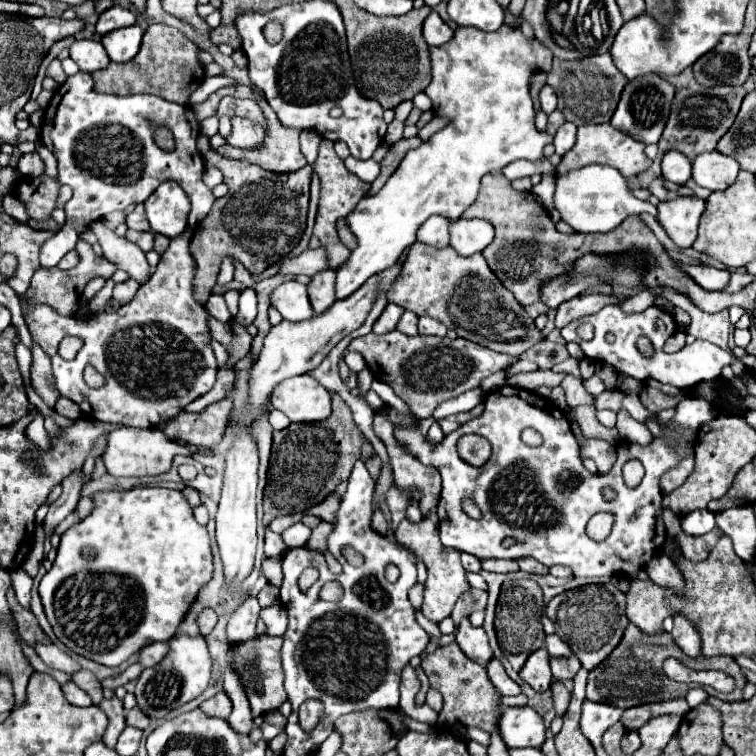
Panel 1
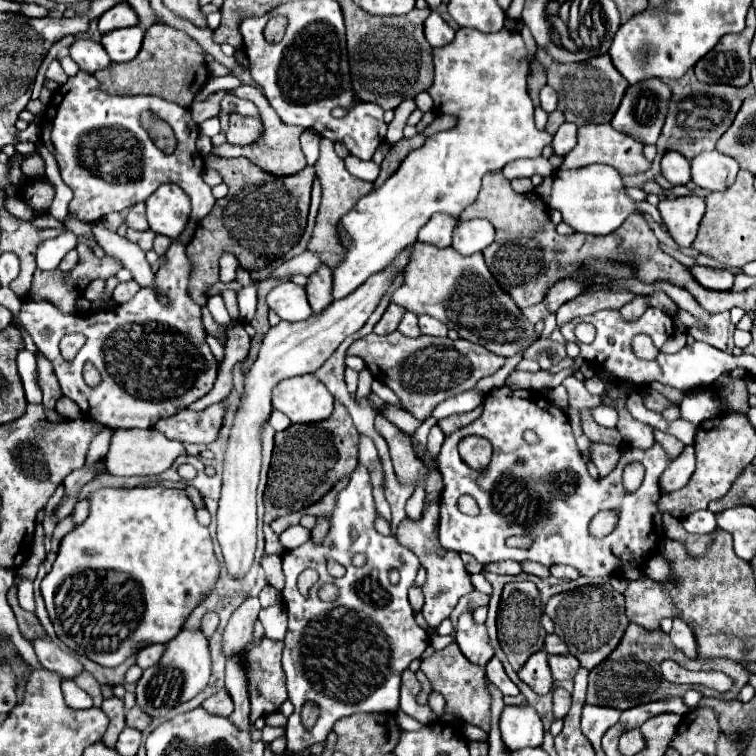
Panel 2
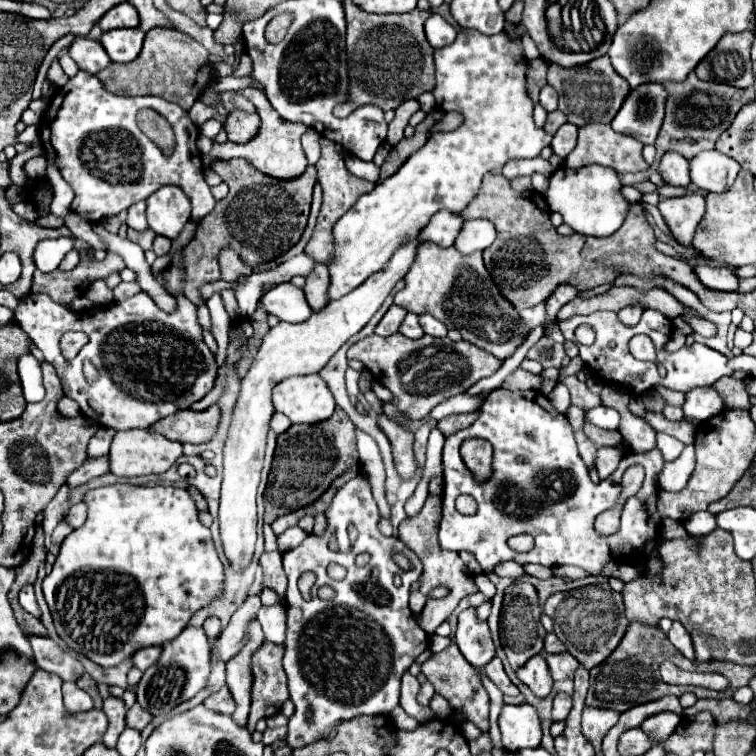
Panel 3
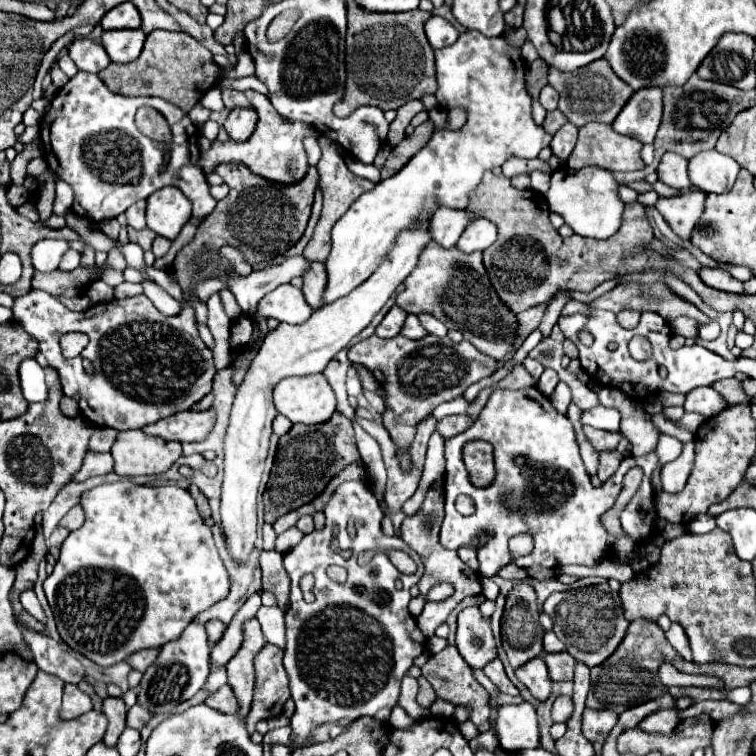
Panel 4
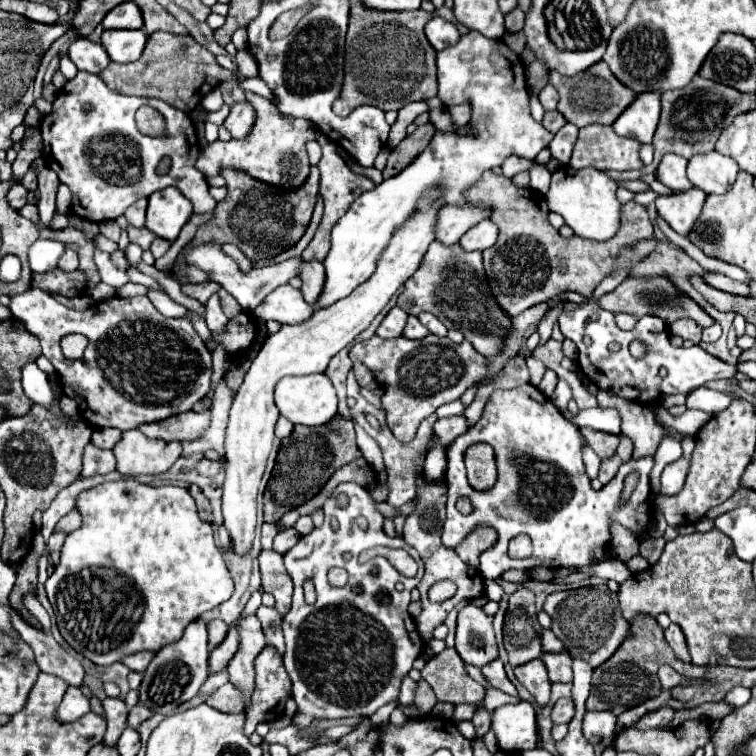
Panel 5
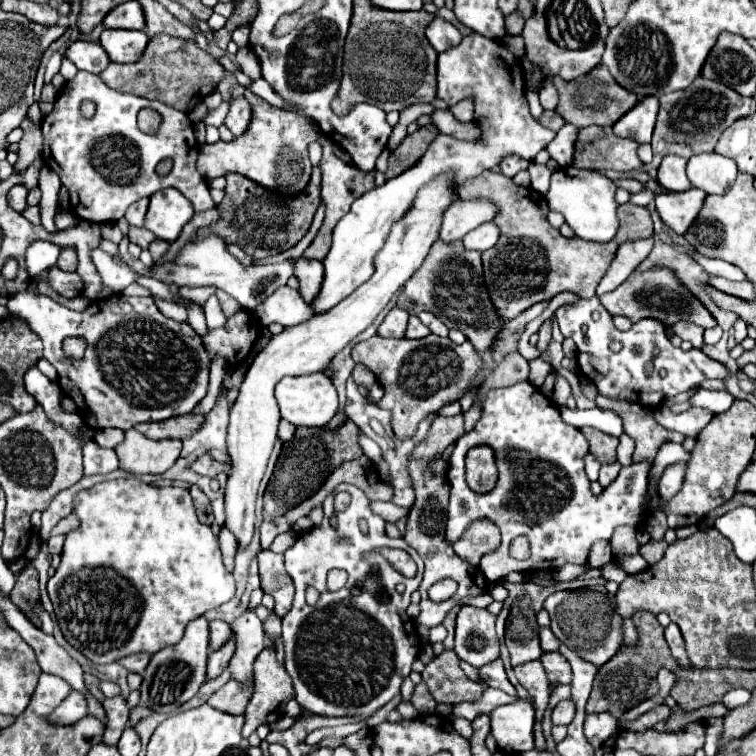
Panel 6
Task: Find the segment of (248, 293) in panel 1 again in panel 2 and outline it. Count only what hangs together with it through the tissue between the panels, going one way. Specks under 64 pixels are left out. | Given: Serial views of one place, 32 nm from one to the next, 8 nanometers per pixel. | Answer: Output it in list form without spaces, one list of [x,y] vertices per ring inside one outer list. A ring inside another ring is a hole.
[[[244,286],[238,292],[238,304],[240,304],[240,316],[238,320],[242,324],[250,324],[256,314],[256,286]]]

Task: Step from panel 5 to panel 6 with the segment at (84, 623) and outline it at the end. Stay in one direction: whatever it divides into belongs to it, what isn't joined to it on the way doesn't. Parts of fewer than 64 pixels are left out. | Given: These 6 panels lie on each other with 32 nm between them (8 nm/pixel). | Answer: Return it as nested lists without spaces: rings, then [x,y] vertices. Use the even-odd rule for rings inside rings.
[[[128,476],[128,478],[118,478],[118,480],[110,480],[110,482],[102,482],[96,484],[88,490],[82,490],[76,494],[74,498],[74,512],[80,518],[80,526],[72,532],[66,534],[66,542],[62,548],[62,562],[58,566],[58,570],[54,572],[54,576],[48,580],[48,596],[54,604],[54,612],[58,618],[58,626],[64,634],[64,638],[78,650],[82,652],[88,660],[92,660],[94,664],[110,664],[110,662],[118,662],[120,658],[128,656],[128,654],[136,654],[136,652],[148,652],[154,654],[166,646],[176,644],[182,634],[184,628],[190,620],[202,616],[204,612],[218,608],[220,604],[228,602],[234,596],[234,578],[232,574],[226,570],[224,562],[222,562],[222,554],[218,548],[218,540],[214,538],[214,532],[210,526],[202,524],[196,516],[196,508],[194,508],[194,500],[190,496],[188,490],[184,488],[174,488],[174,486],[166,486],[166,488],[156,488],[150,484],[144,484],[142,480],[138,480],[136,476]]]

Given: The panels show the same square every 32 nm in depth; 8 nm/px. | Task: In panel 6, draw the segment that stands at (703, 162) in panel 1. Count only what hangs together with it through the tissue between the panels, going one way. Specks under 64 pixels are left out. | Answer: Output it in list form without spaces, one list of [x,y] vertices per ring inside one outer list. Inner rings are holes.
[[[710,152],[692,156],[686,172],[692,186],[704,190],[706,194],[724,194],[734,184],[738,166],[732,158]]]

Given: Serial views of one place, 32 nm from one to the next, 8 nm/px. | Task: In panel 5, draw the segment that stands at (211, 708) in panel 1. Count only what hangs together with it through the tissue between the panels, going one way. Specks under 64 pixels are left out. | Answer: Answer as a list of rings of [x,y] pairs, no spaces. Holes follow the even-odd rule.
[[[224,684],[214,694],[210,694],[206,704],[220,712],[228,712],[228,714],[238,714],[244,710],[244,702],[240,700],[240,694],[236,692],[236,688],[232,684]]]

